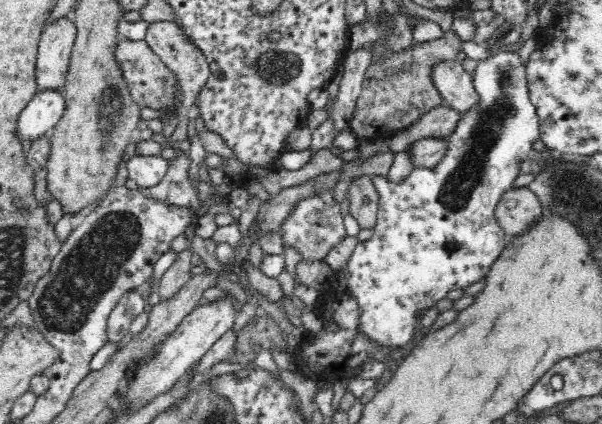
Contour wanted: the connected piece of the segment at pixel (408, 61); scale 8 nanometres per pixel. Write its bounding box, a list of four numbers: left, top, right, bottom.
[348,30,461,139]

